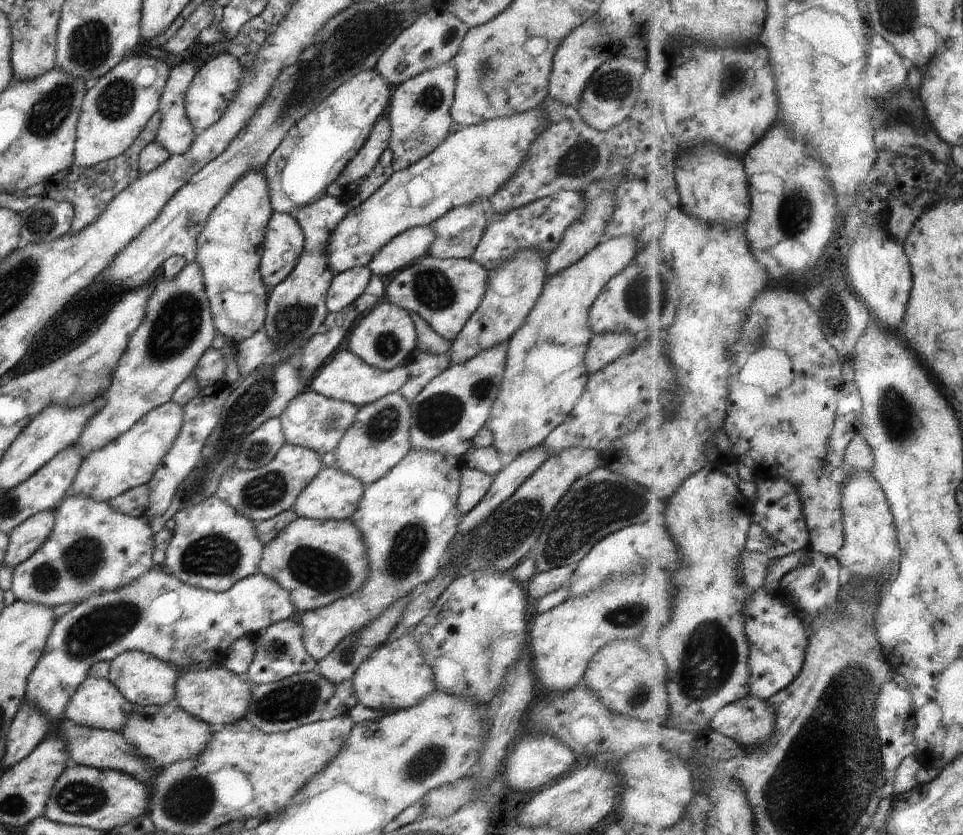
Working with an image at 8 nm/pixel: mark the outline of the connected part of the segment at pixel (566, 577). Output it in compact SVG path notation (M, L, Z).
M564 565L541 573L535 572L523 586L526 598L541 598L549 592L558 590L561 586L568 586L577 565Z

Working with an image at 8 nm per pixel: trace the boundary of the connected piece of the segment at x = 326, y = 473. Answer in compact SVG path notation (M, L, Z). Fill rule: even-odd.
M324 466L310 484L301 492L292 510L305 519L343 521L350 519L357 511L365 491L364 485L351 474L346 474L337 466Z

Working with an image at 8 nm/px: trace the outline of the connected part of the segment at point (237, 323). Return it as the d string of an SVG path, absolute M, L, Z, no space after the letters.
M259 169L258 171L251 171L250 173L241 177L238 181L232 185L232 188L228 191L228 194L215 206L214 210L210 213L208 220L206 221L204 230L199 234L197 238L197 255L195 261L200 265L200 270L203 274L203 283L205 286L205 291L209 300L209 307L211 308L213 325L215 329L225 336L228 342L232 342L236 345L240 344L243 340L250 338L255 332L258 332L265 323L266 318L266 307L268 300L268 292L260 272L260 261L261 254L264 250L264 237L265 228L268 224L269 218L272 216L273 208L271 207L270 197L269 197L269 186L265 176L263 175L264 169Z

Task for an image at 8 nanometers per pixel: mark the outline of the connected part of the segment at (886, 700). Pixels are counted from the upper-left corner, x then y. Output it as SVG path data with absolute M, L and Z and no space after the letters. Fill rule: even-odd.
M889 680L884 686L884 694L879 694L876 707L876 722L880 726L880 736L884 744L884 760L888 772L896 772L900 768L900 762L904 762L904 757L913 755L914 750L918 750L917 730L918 718L916 718L916 704L914 704L914 694L912 690L900 688L900 684Z

